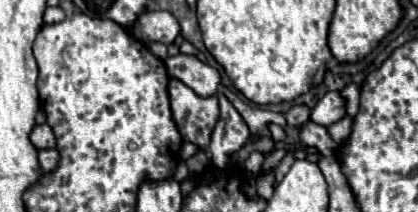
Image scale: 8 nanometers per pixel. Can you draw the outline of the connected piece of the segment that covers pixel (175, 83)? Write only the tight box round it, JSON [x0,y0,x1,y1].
[169,78,219,148]

